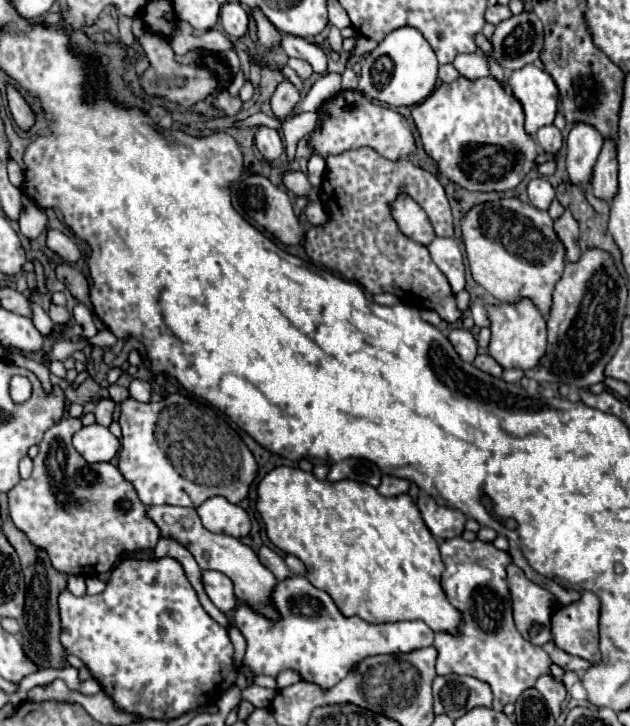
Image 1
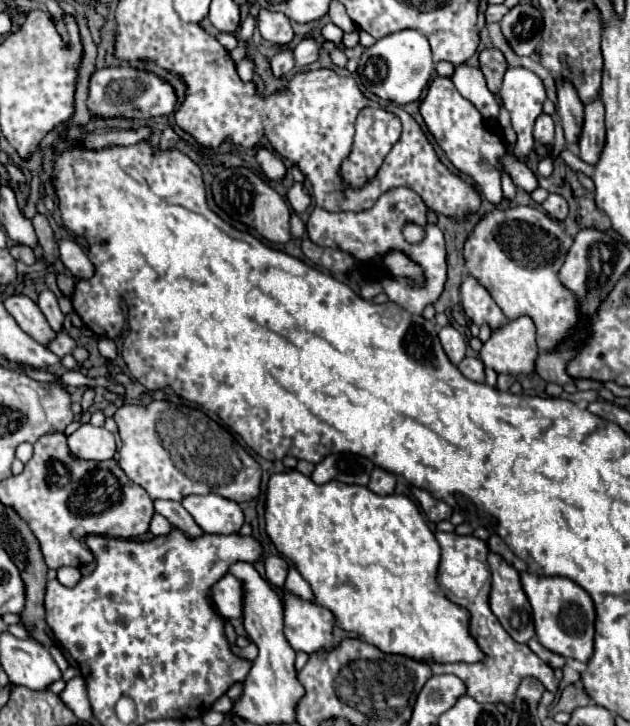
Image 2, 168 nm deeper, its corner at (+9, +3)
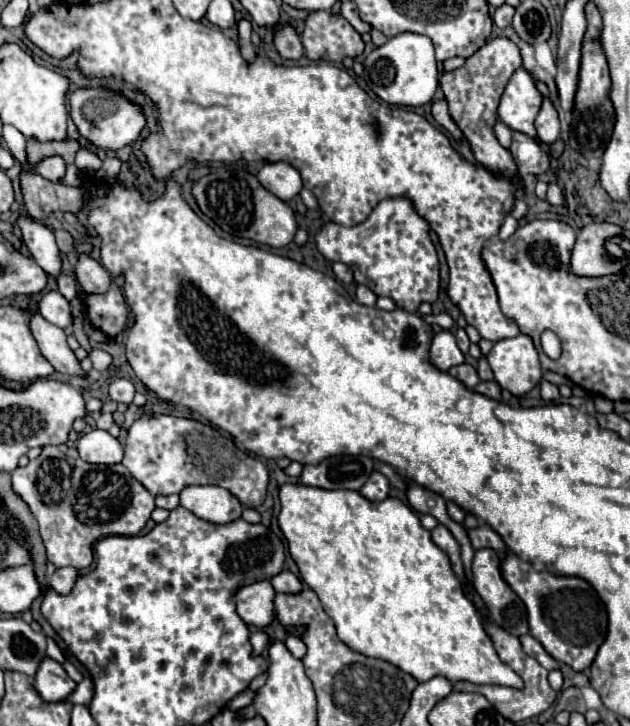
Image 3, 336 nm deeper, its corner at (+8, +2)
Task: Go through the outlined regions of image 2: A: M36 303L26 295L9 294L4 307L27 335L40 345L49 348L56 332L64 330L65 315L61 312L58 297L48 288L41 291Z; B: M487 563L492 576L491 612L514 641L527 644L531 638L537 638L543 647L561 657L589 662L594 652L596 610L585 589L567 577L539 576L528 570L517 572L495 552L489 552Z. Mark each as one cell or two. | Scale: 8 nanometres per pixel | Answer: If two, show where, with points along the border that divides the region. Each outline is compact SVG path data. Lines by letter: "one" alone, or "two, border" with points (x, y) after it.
A: two, border (36, 303), (49, 326), (55, 332)
B: two, border (519, 572), (518, 577), (522, 591), (531, 607), (534, 635), (536, 637)

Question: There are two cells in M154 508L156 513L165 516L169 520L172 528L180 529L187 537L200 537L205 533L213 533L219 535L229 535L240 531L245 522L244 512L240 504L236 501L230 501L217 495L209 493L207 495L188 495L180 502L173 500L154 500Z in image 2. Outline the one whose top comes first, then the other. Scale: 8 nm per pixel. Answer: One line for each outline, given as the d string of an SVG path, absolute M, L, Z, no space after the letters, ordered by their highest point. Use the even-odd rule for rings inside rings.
M216 493L188 495L180 502L205 533L229 535L237 533L244 525L245 517L240 504Z
M157 499L154 500L154 508L156 513L169 520L172 528L180 529L187 537L195 538L203 535L201 527L195 523L193 517L181 505L181 502Z

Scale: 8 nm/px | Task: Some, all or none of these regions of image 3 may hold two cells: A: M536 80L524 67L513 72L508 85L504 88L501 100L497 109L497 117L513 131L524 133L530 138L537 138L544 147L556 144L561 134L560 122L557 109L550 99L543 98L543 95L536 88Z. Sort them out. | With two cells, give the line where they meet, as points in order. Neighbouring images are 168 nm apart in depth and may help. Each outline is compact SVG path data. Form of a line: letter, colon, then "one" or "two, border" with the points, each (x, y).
A: two, border (544, 98), (533, 122), (537, 137)

